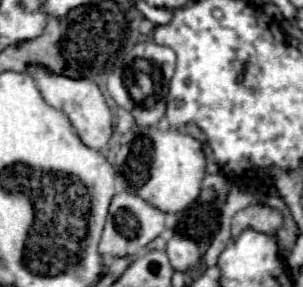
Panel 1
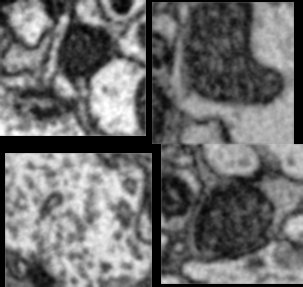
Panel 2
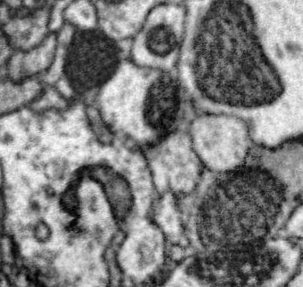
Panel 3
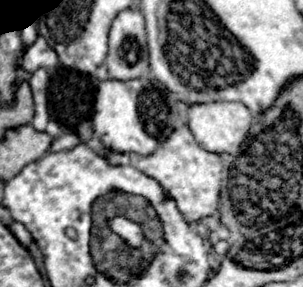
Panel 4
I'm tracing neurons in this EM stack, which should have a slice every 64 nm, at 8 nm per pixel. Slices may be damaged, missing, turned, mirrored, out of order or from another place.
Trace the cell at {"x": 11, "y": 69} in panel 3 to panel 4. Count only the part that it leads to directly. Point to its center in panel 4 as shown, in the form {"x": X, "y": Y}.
{"x": 19, "y": 111}

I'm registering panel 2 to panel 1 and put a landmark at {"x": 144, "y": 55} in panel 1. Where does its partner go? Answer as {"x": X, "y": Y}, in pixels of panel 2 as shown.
{"x": 176, "y": 219}

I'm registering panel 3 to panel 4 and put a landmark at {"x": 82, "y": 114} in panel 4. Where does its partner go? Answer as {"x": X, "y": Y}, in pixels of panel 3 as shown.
{"x": 94, "y": 76}

